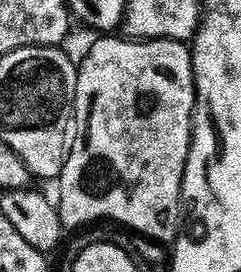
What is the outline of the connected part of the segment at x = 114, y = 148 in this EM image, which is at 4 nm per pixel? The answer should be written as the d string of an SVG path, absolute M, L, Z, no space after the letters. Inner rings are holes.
M97 36L89 46L89 51L79 58L77 79L75 80L75 96L73 97L73 121L71 123L71 141L67 146L65 163L59 175L61 187L55 193L57 211L61 217L62 227L85 226L88 222L97 222L100 218L114 218L125 226L145 234L146 239L157 244L169 244L176 239L179 227L183 222L183 203L181 201L181 181L187 164L187 152L193 135L193 104L195 91L193 88L193 65L191 50L186 43L176 42L170 38L147 38L130 40L128 37Z

